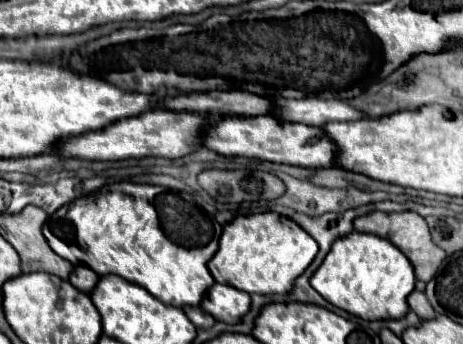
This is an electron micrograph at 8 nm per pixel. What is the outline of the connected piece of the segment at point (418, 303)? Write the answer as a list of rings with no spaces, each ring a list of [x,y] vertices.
[[[414,290],[414,292],[410,294],[410,298],[408,298],[408,306],[410,306],[410,310],[414,310],[422,320],[428,320],[428,318],[434,318],[434,316],[436,316],[436,312],[434,312],[434,308],[430,306],[430,302],[426,300],[424,292]]]

